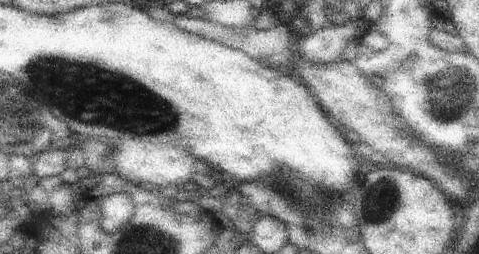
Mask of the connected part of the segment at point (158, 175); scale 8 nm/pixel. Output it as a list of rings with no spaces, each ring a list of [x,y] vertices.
[[[135,137],[120,138],[114,145],[112,163],[115,173],[131,183],[152,183],[153,185],[168,191],[183,187],[192,181],[197,160],[184,148],[173,144],[155,143],[155,141],[139,140]]]

